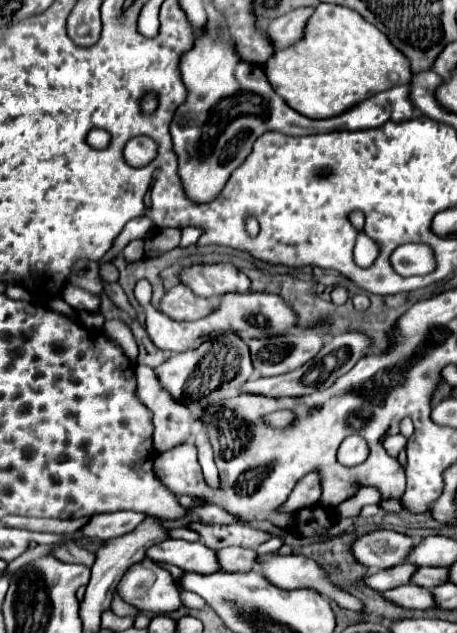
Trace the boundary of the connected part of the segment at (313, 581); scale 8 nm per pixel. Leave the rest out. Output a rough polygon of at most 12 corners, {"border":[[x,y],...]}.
{"border":[[304,555],[258,563],[280,589],[316,589],[342,609],[364,611],[358,597],[334,585]]}

